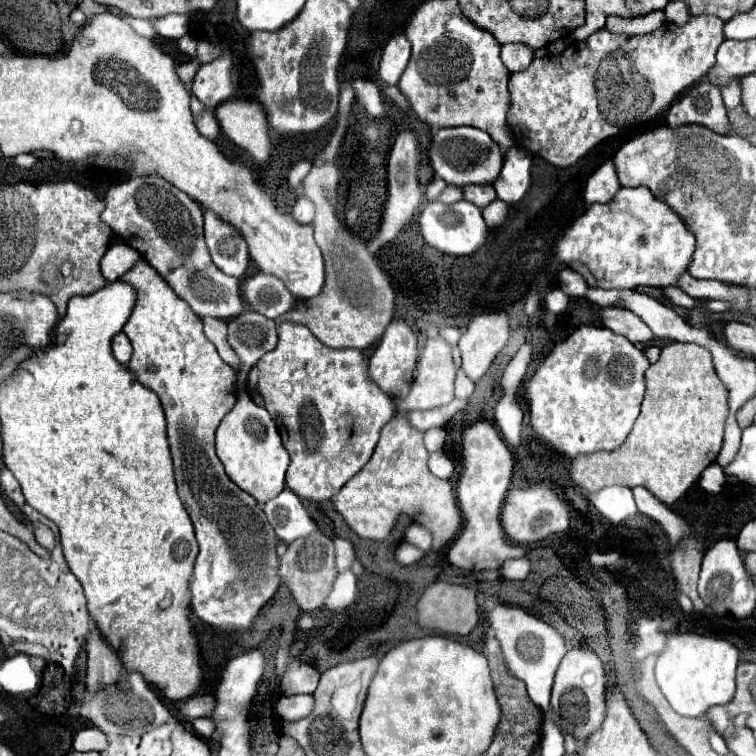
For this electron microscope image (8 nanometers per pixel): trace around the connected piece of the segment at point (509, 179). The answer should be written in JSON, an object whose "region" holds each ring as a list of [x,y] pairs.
{"region":[[[517,146],[509,148],[503,170],[499,172],[499,178],[493,182],[497,198],[501,198],[507,204],[519,202],[529,188],[531,178],[529,170],[531,170],[531,154],[525,148]]]}

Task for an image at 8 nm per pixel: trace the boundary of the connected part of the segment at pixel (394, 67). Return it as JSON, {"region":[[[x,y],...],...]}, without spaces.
{"region":[[[397,34],[391,38],[383,50],[381,62],[379,62],[379,78],[387,86],[395,86],[399,76],[403,74],[407,62],[411,56],[411,44],[403,34]]]}

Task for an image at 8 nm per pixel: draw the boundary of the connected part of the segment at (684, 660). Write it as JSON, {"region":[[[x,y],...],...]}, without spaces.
{"region":[[[671,634],[665,652],[657,660],[657,684],[677,714],[697,718],[711,706],[727,704],[733,698],[737,664],[739,650],[727,640],[699,634]]]}

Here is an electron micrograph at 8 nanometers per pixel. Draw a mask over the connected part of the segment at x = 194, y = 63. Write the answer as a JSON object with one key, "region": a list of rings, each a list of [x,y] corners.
{"region":[[[193,58],[193,60],[189,60],[185,66],[179,66],[179,68],[177,68],[177,74],[179,74],[181,82],[183,82],[183,84],[191,84],[191,80],[193,80],[193,76],[195,76],[195,70],[199,70],[199,66],[201,66],[199,58]]]}

